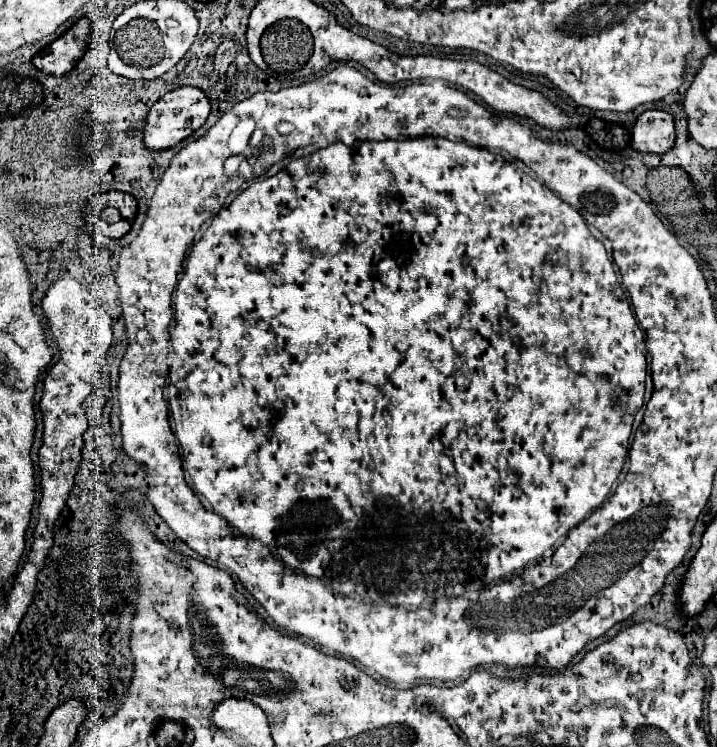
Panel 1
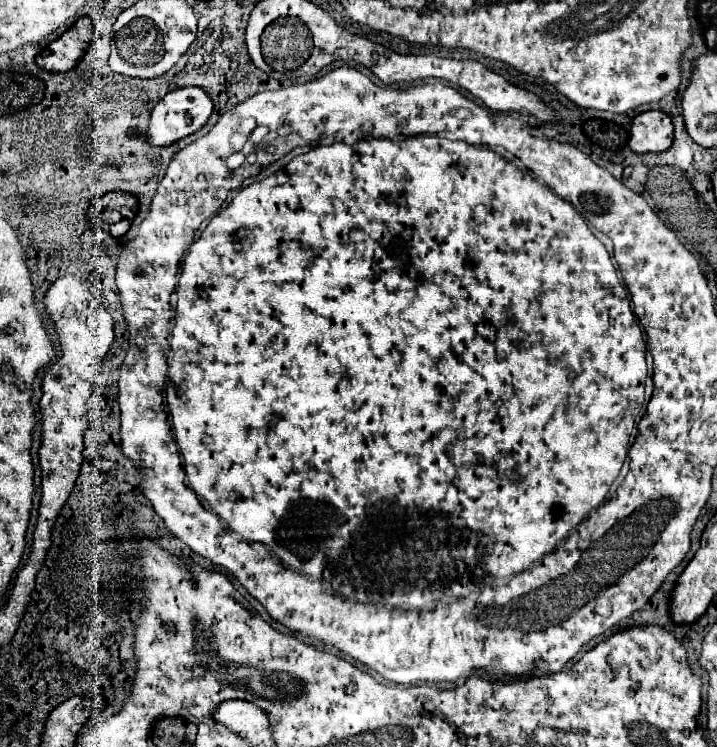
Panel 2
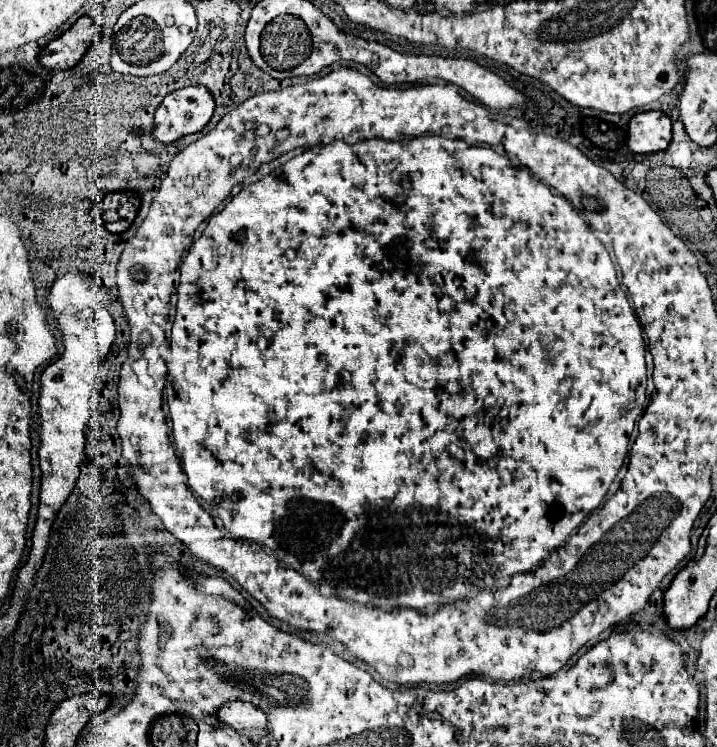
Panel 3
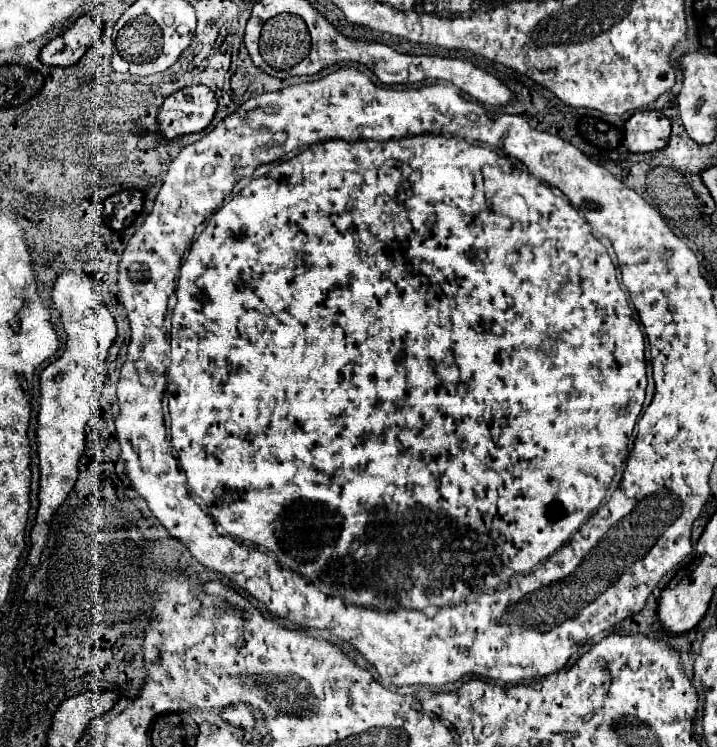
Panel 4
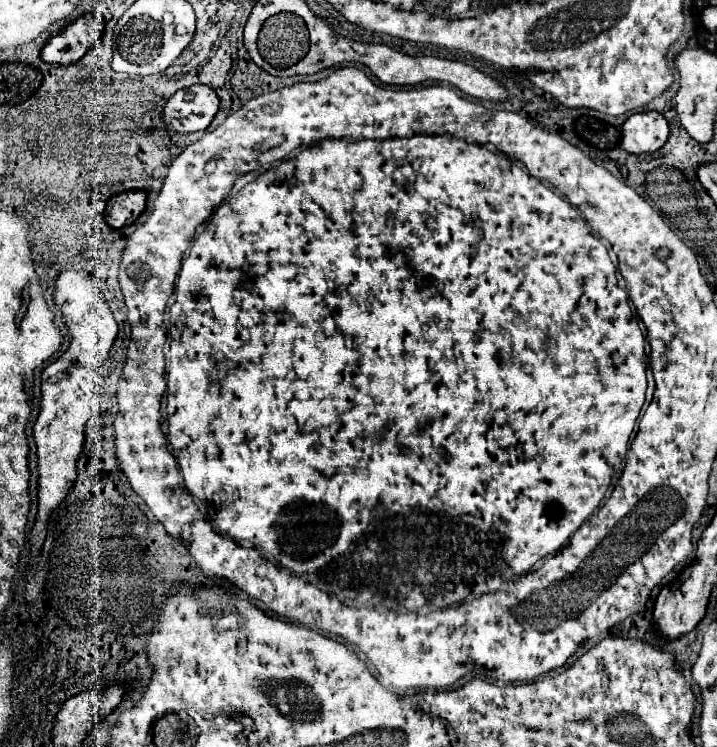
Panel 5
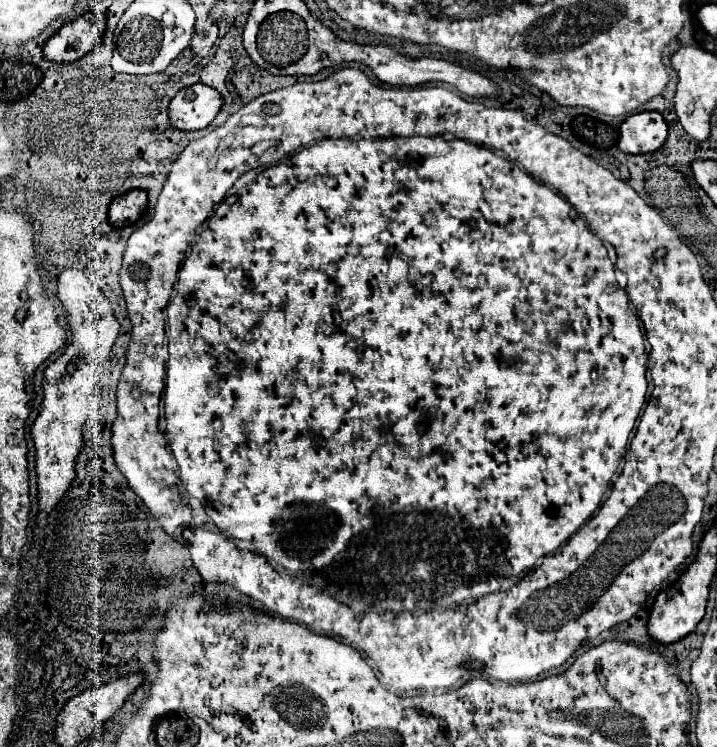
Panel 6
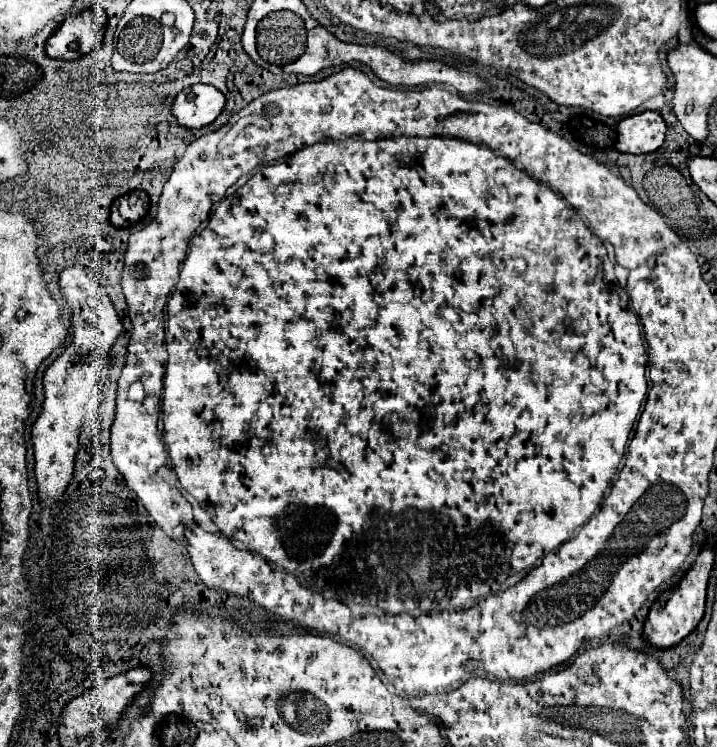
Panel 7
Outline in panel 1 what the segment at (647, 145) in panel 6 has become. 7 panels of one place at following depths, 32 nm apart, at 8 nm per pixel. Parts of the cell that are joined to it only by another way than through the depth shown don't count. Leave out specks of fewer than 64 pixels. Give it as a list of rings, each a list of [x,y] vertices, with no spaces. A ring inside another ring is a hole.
[[[662,110],[642,112],[632,128],[632,148],[636,152],[662,154],[674,146],[674,118]]]

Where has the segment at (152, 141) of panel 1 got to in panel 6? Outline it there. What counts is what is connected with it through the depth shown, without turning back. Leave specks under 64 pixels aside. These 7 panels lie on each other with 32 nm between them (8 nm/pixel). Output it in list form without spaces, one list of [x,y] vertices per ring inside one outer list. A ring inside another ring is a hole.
[[[194,84],[180,90],[168,106],[172,126],[180,130],[206,128],[220,112],[224,100],[212,86]]]

